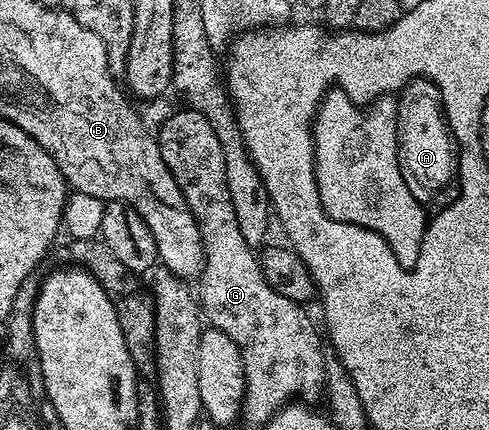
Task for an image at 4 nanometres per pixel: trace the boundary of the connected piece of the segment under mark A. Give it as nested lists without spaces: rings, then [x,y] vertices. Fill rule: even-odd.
[[[420,78],[408,82],[406,88],[398,93],[397,99],[401,174],[405,178],[405,186],[409,186],[415,196],[426,198],[441,191],[457,172],[457,144],[447,122],[443,96],[433,81]]]

